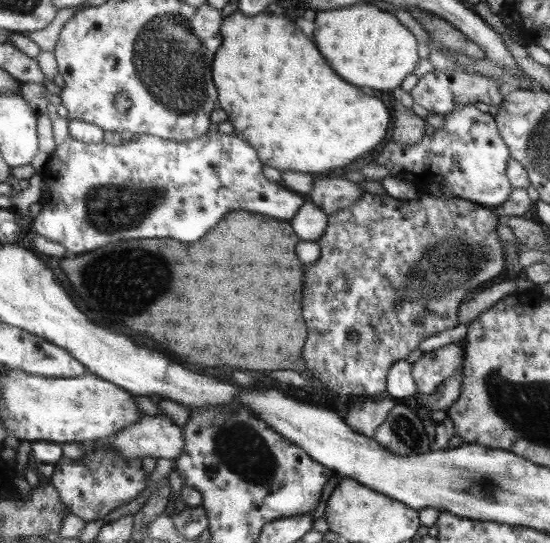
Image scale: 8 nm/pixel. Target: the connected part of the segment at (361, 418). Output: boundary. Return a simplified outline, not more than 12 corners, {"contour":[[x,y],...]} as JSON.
{"contour":[[367,397],[349,408],[345,420],[373,438],[397,400]]}

